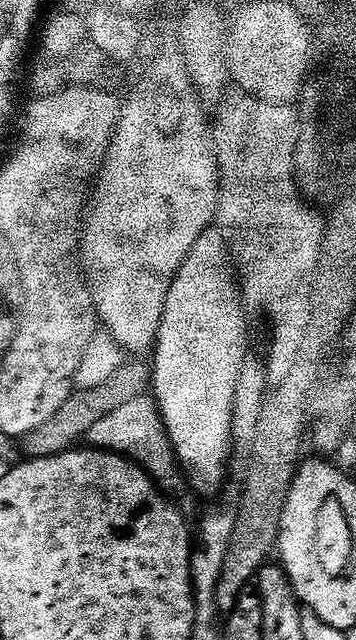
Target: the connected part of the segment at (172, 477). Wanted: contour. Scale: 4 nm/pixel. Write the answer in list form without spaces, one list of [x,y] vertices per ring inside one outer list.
[[[155,395],[139,396],[134,398],[134,402],[121,406],[119,410],[113,410],[110,415],[100,419],[88,431],[86,440],[87,443],[92,443],[89,445],[93,449],[114,452],[117,456],[135,462],[165,496],[177,498],[176,496],[186,492],[184,474],[176,462],[176,455],[172,449],[160,407],[156,405]]]

